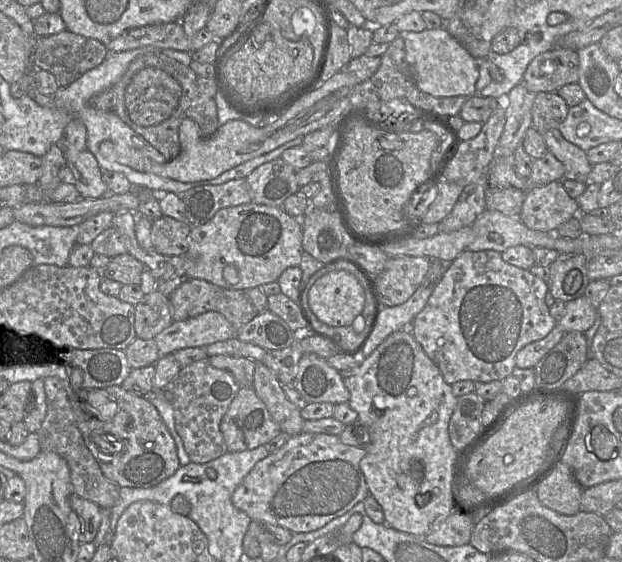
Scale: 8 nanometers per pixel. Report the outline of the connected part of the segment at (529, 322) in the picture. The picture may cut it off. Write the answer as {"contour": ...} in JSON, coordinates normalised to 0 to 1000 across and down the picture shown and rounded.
{"contour":[[[746,445],[719,475],[709,498],[699,509],[682,548],[664,568],[664,598],[678,616],[688,635],[704,651],[714,678],[725,685],[735,678],[756,676],[760,680],[789,680],[794,676],[807,678],[818,667],[823,667],[830,653],[828,635],[831,626],[844,614],[875,601],[895,577],[895,571],[886,562],[883,546],[876,537],[876,525],[881,509],[876,502],[855,488],[850,480],[830,475],[812,466],[804,448],[794,445],[756,447]]]}

